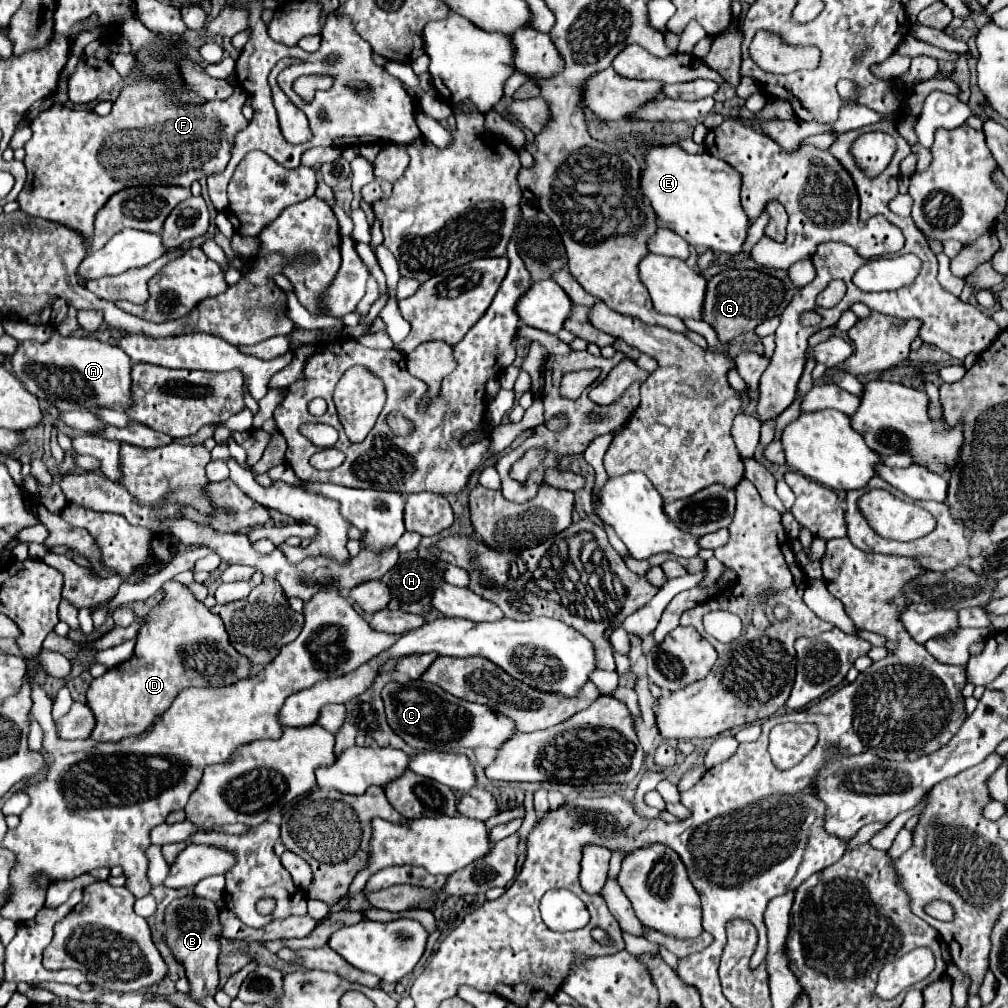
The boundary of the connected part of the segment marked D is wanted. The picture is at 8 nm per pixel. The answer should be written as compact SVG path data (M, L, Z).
M167 580L163 590L163 600L147 614L147 622L137 636L133 658L109 668L101 678L95 678L87 690L87 704L97 718L91 738L97 742L121 742L123 738L139 736L173 704L183 688L219 688L249 676L251 664L239 656L227 640L221 618L211 614L209 608L177 580Z

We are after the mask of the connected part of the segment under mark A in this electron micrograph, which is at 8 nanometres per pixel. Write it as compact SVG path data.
M55 334L49 342L21 342L17 352L11 356L11 364L15 370L15 376L25 384L25 388L35 394L39 400L49 400L59 412L69 410L91 410L91 408L111 408L119 406L121 410L129 408L133 404L131 396L131 358L113 344L91 340L91 338L77 338L77 336L61 336Z

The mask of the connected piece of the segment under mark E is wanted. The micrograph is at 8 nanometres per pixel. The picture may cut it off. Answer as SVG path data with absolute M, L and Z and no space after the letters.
M663 146L651 148L645 156L645 168L641 172L641 190L643 196L651 202L657 216L673 224L673 230L681 234L691 246L707 246L717 252L739 254L743 252L743 244L747 240L749 218L741 206L741 174L731 168L727 162L705 154L689 154L681 146Z

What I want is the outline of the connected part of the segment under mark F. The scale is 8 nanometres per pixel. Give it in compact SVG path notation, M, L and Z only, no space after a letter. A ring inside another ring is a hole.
M131 54L109 56L115 70L125 80L115 106L109 116L97 116L87 110L73 110L65 104L53 102L51 108L41 112L29 122L33 136L25 144L25 166L27 182L21 190L17 202L21 210L33 218L51 220L73 228L79 236L89 240L93 236L93 222L97 212L107 204L113 192L131 186L185 186L189 188L195 180L207 178L209 174L219 174L225 170L235 134L249 122L243 118L241 108L245 98L227 100L207 100L203 104L181 104L175 102L165 78L149 78L139 72L139 64Z

